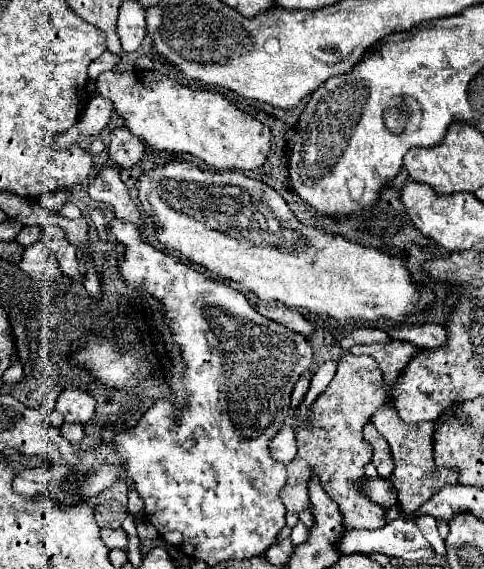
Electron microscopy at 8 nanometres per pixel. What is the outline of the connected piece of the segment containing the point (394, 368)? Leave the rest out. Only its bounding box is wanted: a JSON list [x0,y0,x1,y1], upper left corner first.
[350,341,420,387]

